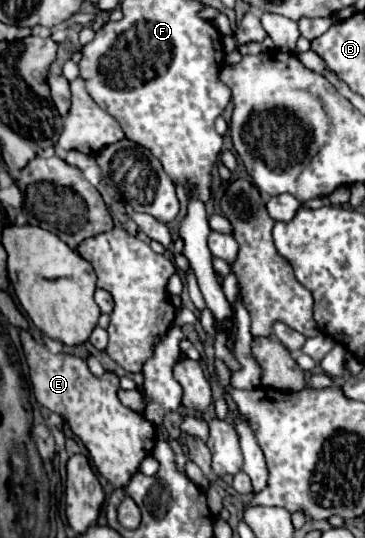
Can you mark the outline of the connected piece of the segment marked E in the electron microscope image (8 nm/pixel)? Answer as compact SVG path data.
M21 330L21 342L37 402L67 420L73 434L79 436L89 450L99 474L107 478L113 488L125 488L141 460L149 456L155 446L155 426L119 402L119 378L115 374L105 372L103 378L95 378L81 358L51 354L43 344L37 344L27 330Z

